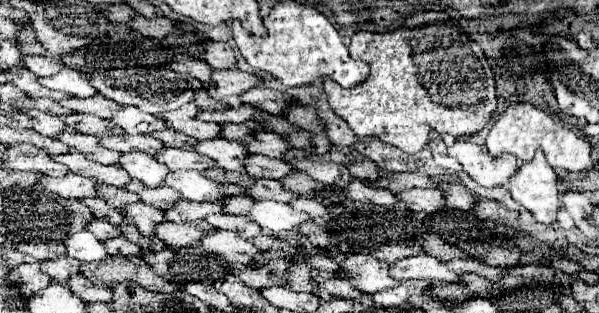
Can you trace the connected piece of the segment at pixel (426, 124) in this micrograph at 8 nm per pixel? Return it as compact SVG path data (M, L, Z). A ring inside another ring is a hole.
M452 22L430 24L422 28L402 28L386 34L356 32L350 42L350 56L364 60L370 66L370 78L354 88L340 88L330 78L324 78L324 92L328 96L330 108L346 120L346 124L358 136L374 136L384 144L396 146L408 154L416 154L428 146L430 130L438 134L470 136L470 120L474 124L486 124L486 116L496 114L496 82L486 80L486 100L478 108L454 108L450 124L434 124L434 100L426 92L424 82L428 82L428 70L436 66L438 60L486 60L480 44L468 40L460 28Z

